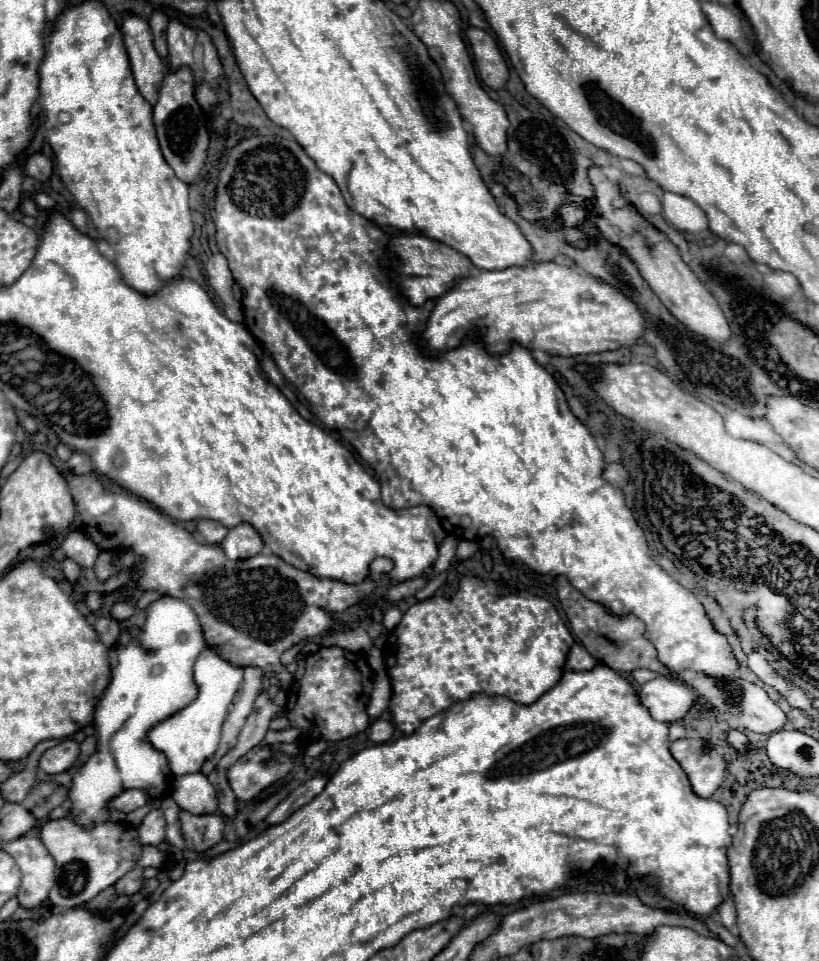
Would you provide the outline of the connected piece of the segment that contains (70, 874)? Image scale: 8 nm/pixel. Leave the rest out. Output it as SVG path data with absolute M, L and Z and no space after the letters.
M66 816L60 820L48 820L40 828L40 838L46 844L48 852L56 860L56 886L50 890L48 900L50 900L50 904L60 906L60 908L74 908L74 906L90 902L104 888L116 884L116 880L120 880L136 864L136 828L126 824L126 822L110 822L108 820L102 824L94 824L90 828L84 828L74 818Z

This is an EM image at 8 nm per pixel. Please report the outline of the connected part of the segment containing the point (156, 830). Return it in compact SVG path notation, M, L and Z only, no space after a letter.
M150 810L138 826L138 842L142 846L158 846L166 838L166 822L160 810Z

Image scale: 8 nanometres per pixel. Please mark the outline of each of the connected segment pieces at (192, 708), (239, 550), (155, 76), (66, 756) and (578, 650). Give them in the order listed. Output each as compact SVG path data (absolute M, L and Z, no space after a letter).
M204 648L204 652L200 652L200 656L194 664L194 684L198 688L198 696L186 708L178 710L176 714L168 716L166 720L158 722L146 734L146 742L152 744L158 752L162 752L166 756L168 766L176 776L198 772L200 766L216 752L218 742L220 742L222 722L228 714L230 702L234 700L234 696L238 692L240 682L242 682L240 666L228 664L210 648Z
M238 524L230 528L228 536L222 540L220 546L230 560L244 560L264 550L260 534L250 524Z
M126 12L122 22L122 32L136 86L140 94L150 104L154 104L158 100L158 90L162 84L162 76L166 72L166 64L154 48L154 38L148 20Z
M62 740L58 746L48 748L40 756L38 764L40 764L42 772L54 776L54 774L62 774L62 772L70 770L72 764L76 762L78 754L80 754L80 746L76 740Z
M574 644L568 653L565 670L578 670L578 672L582 672L582 670L594 668L596 664L598 662L590 656L590 652L582 644Z

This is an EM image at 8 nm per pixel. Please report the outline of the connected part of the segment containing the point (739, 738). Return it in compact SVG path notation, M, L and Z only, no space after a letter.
M730 730L730 732L728 732L728 742L730 742L740 754L744 754L744 752L748 750L748 740L746 740L746 736L744 736L742 732L738 732L738 730Z

